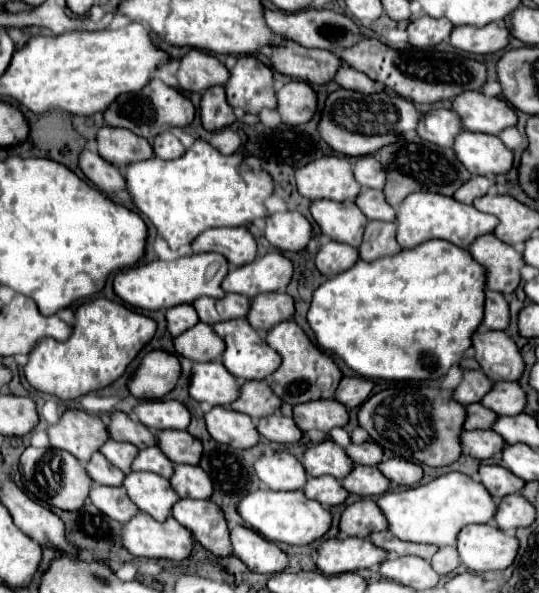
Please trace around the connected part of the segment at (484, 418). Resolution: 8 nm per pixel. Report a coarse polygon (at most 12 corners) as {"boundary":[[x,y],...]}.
{"boundary":[[481,404],[465,406],[463,428],[489,428],[497,414]]}

